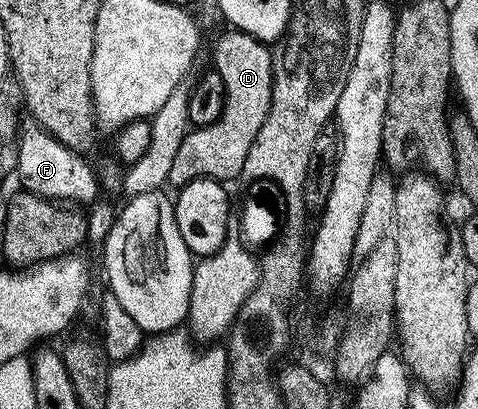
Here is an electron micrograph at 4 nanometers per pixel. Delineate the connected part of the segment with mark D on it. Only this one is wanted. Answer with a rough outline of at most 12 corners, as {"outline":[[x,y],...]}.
{"outline":[[228,31],[213,45],[225,106],[190,128],[168,184],[241,177],[267,119],[268,44]]}

